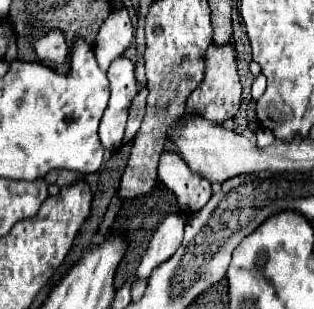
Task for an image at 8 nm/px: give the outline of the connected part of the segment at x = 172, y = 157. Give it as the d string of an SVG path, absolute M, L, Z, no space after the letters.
M163 150L159 158L159 178L171 192L177 196L177 202L183 210L195 212L207 204L211 198L211 182L195 176L183 158L175 152Z

